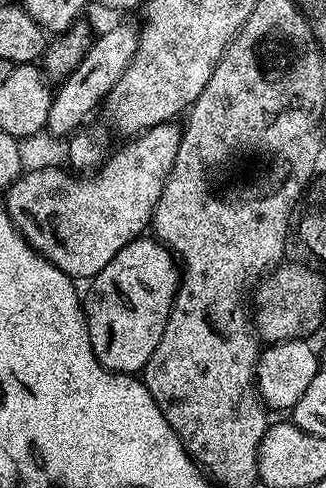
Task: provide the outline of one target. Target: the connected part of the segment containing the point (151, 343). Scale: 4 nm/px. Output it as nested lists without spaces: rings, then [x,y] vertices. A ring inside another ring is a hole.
[[[152,237],[134,239],[124,249],[120,249],[112,261],[94,276],[89,284],[90,291],[83,300],[83,311],[92,351],[102,367],[118,374],[133,375],[139,374],[146,367],[148,359],[163,337],[180,279],[180,269],[173,252]]]

